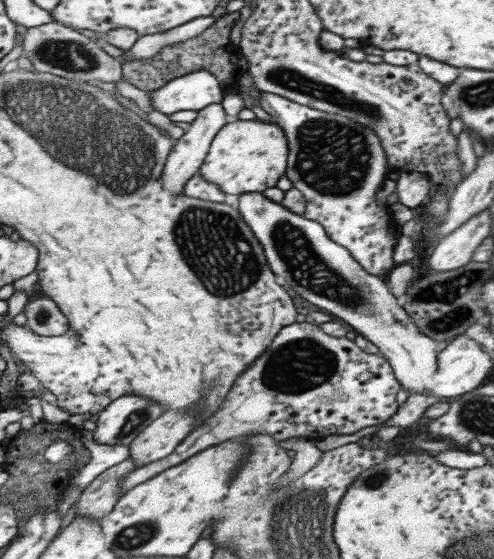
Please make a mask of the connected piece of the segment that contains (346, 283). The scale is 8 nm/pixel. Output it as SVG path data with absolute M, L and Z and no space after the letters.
M258 191L240 195L238 207L246 223L265 247L270 267L274 267L274 271L278 271L278 275L282 275L286 283L290 283L289 287L308 302L328 311L331 316L337 316L341 321L350 324L357 333L375 344L379 348L379 353L384 355L392 365L397 379L402 382L402 387L408 388L410 393L426 394L426 388L430 391L430 381L436 375L438 368L436 341L422 335L418 325L402 305L402 299L391 294L386 277L372 275L366 271L351 254L349 248L342 247L342 244L330 239L322 223L304 216L300 209L293 210L284 202L271 201Z

